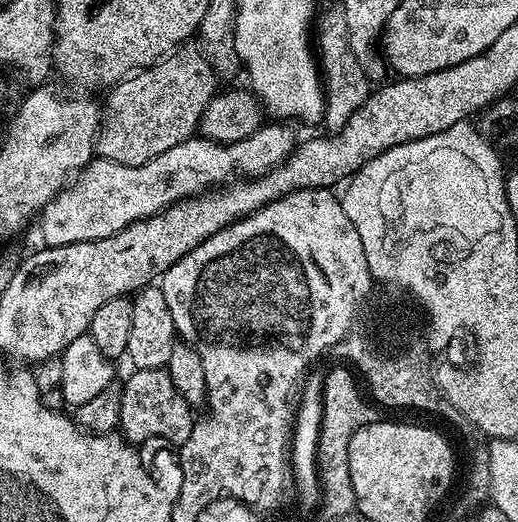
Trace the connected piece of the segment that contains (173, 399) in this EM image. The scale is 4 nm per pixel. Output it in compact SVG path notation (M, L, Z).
M134 369L126 385L121 386L120 419L118 424L125 440L139 443L159 437L170 441L171 446L182 447L192 435L196 417L192 407L172 387L172 379L165 369Z

